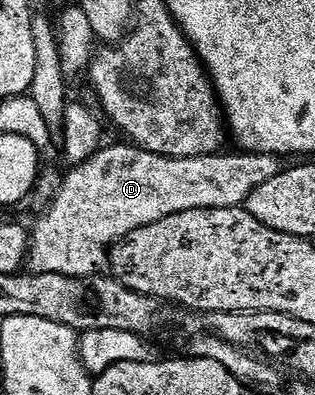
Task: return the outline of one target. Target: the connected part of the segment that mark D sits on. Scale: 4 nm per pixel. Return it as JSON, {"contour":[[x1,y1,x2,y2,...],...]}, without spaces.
{"contour":[[137,145,126,147,103,146,90,159,73,168,74,172,65,176,57,190,54,204,46,211,46,216,35,225,30,235,28,267,31,272,60,273,72,277,97,275,108,267,110,249,128,233,141,227,164,221,172,213,184,213,188,209,228,209,240,207,254,189,276,177,284,170,284,163,277,155,201,155,187,159,169,159,151,151,144,151]]}

